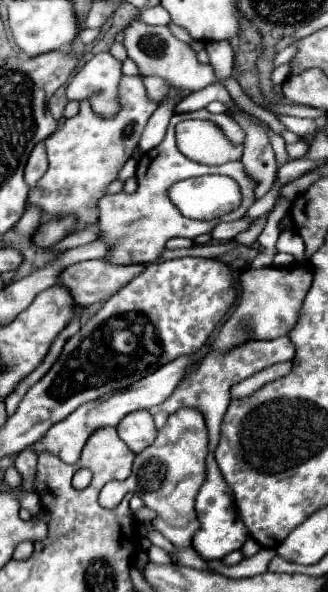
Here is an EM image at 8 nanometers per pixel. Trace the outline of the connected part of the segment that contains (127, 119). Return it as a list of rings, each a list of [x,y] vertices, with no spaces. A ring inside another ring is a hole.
[[[122,77],[120,105],[122,107],[116,117],[100,119],[96,113],[92,113],[90,103],[84,99],[80,101],[80,113],[66,119],[64,125],[44,141],[50,167],[28,195],[28,205],[36,205],[40,211],[44,211],[40,223],[48,223],[54,217],[60,219],[74,215],[76,225],[72,233],[76,233],[98,221],[98,201],[106,195],[108,185],[118,179],[120,169],[136,151],[150,115],[156,111],[156,103],[152,103],[146,95],[142,77]]]

